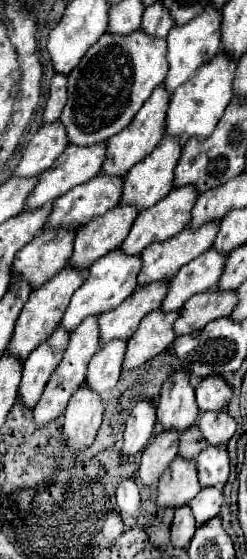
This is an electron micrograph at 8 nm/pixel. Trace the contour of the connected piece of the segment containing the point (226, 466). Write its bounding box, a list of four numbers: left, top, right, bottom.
[196,445,230,487]

